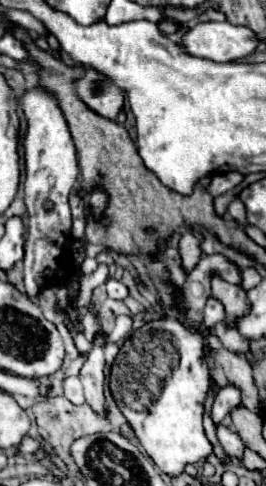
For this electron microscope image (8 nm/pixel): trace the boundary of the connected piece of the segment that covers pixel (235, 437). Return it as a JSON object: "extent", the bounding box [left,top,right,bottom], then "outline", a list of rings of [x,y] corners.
{"extent":[216,425,246,459],"outline":[[[218,425],[218,427],[216,427],[216,435],[218,435],[218,441],[220,441],[220,445],[224,447],[224,451],[226,451],[228,457],[238,457],[238,459],[242,457],[246,445],[244,445],[242,437],[240,437],[236,431],[230,431],[228,427]]]}

